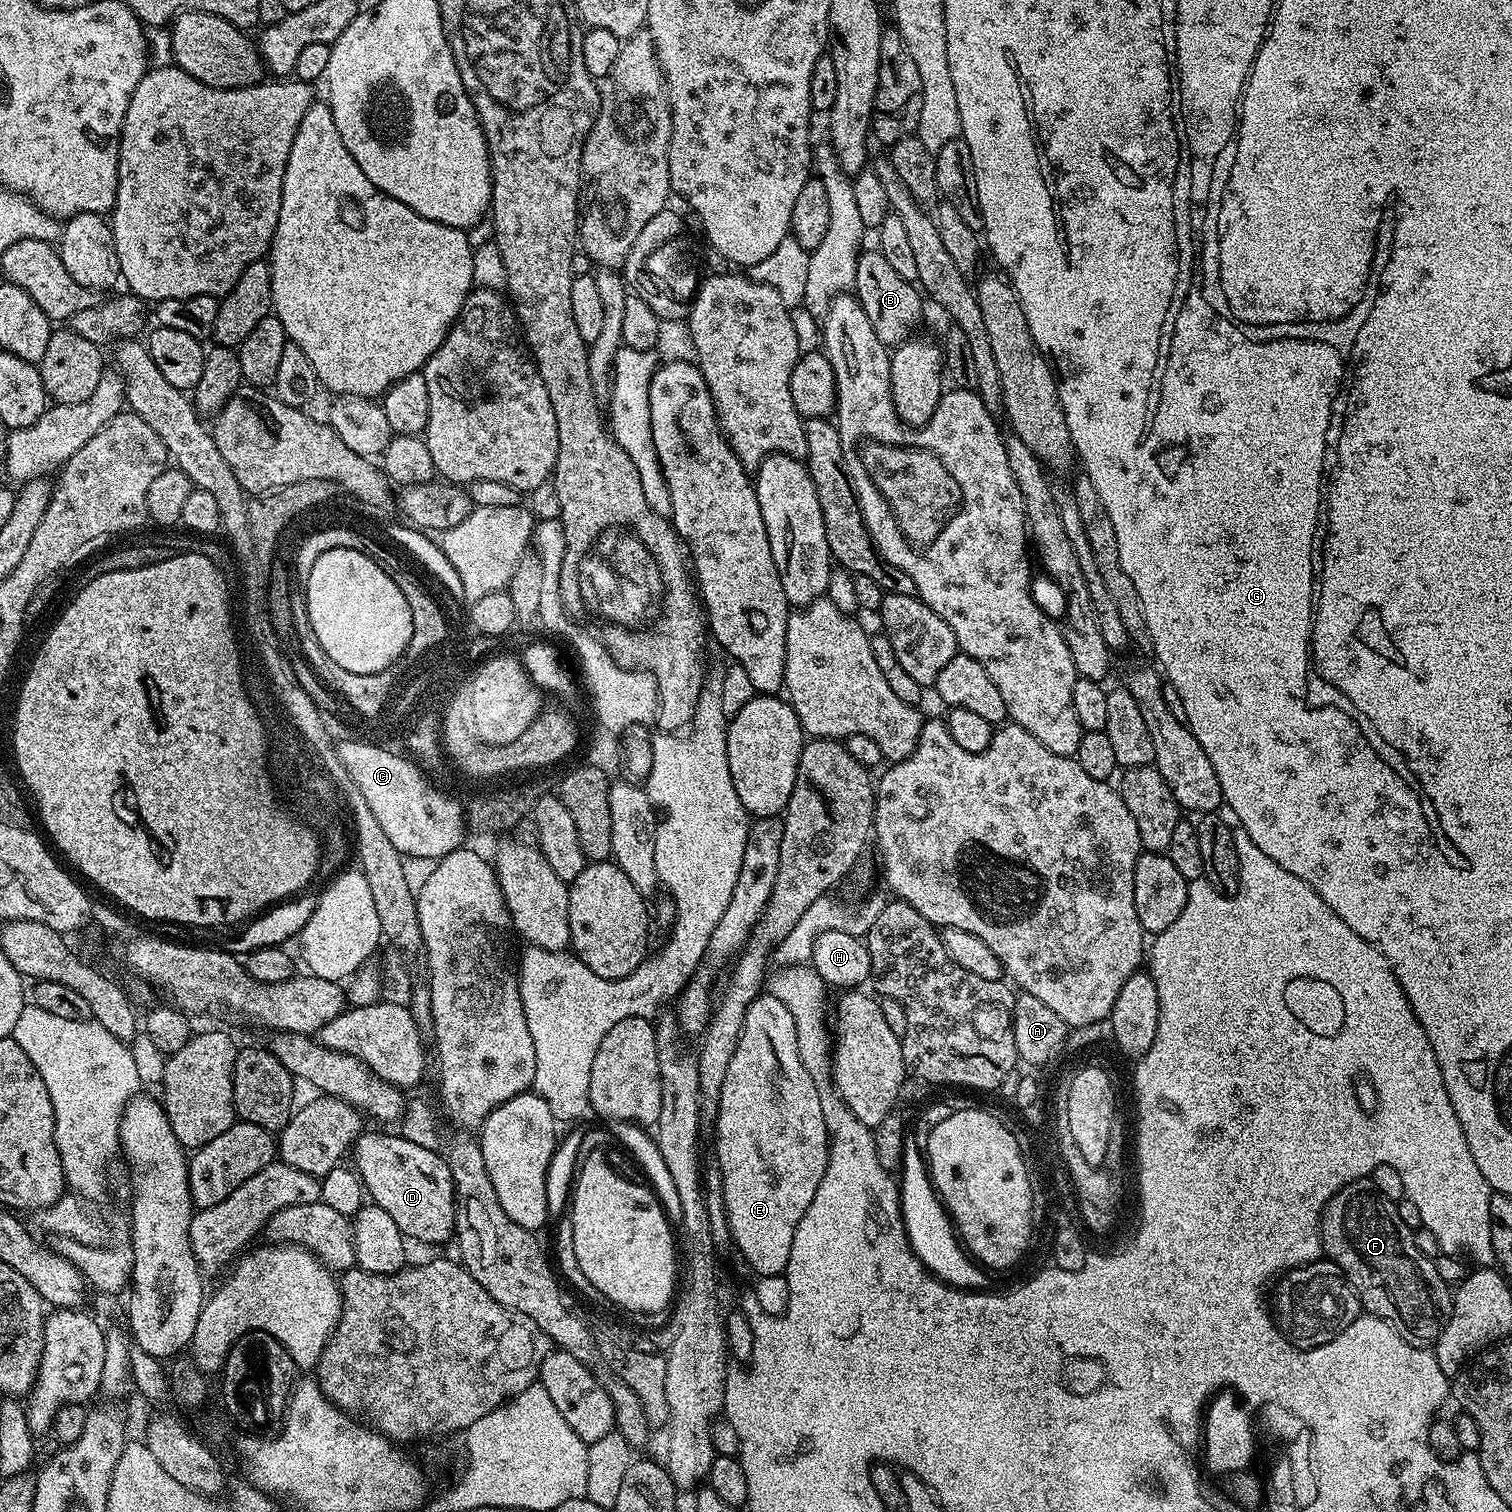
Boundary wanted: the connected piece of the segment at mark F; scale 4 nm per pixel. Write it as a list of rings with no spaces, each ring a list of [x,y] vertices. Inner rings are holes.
[[[1371,1179],[1355,1180],[1330,1198],[1320,1216],[1320,1243],[1322,1252],[1329,1260],[1339,1266],[1341,1273],[1348,1279],[1352,1289],[1360,1298],[1363,1311],[1370,1316],[1382,1318],[1406,1342],[1421,1350],[1435,1345],[1442,1334],[1448,1317],[1452,1314],[1453,1293],[1448,1292],[1448,1284],[1436,1269],[1437,1261],[1422,1254],[1415,1245],[1413,1229],[1408,1229],[1406,1221],[1400,1217],[1396,1204],[1387,1200],[1372,1185]]]

